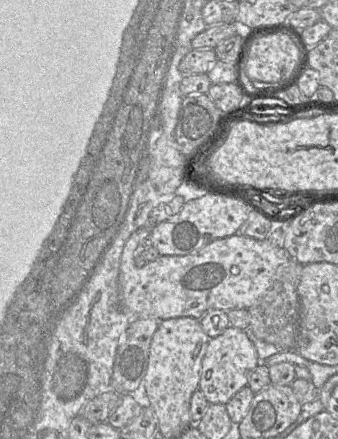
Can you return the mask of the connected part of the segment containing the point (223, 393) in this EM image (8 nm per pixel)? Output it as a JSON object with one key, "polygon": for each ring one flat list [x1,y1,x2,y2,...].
{"polygon":[[230,325,221,335,209,340,202,362,199,389,210,404,226,405,241,388,248,385,251,372,261,363,248,333]]}

